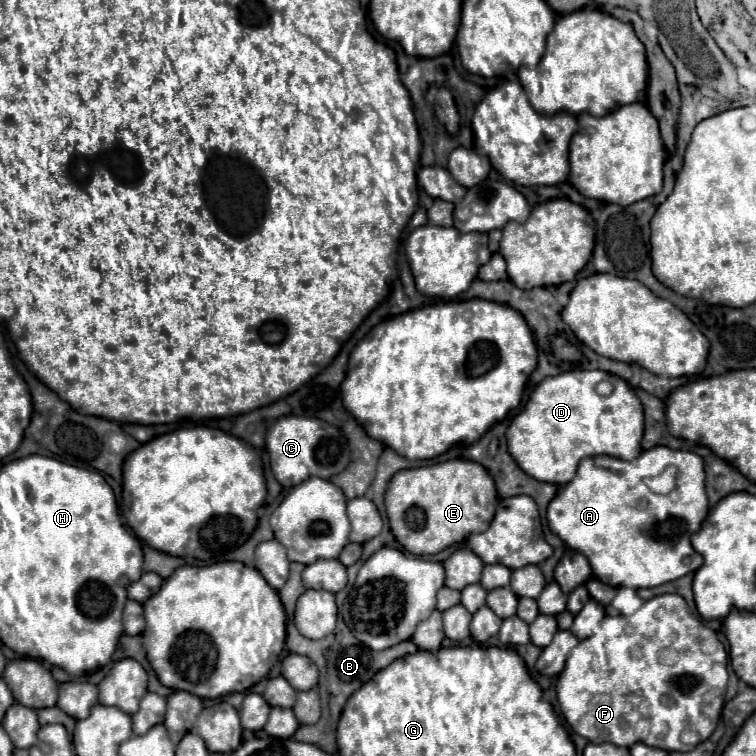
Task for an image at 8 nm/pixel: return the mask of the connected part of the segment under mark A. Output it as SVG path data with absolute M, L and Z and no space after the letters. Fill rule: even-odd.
M656 446L632 460L616 460L606 456L584 458L578 464L576 476L572 482L560 488L556 498L548 504L548 528L564 540L564 544L576 552L584 552L592 566L594 576L608 586L628 586L628 588L654 588L664 582L678 580L690 572L696 572L702 564L702 556L692 548L690 534L700 528L708 516L708 496L704 488L704 464L702 458L694 452L672 450L666 446ZM668 466L676 468L676 488L670 490L670 496L654 496L654 492L644 484L650 476L658 476ZM672 518L678 526L672 524Z

